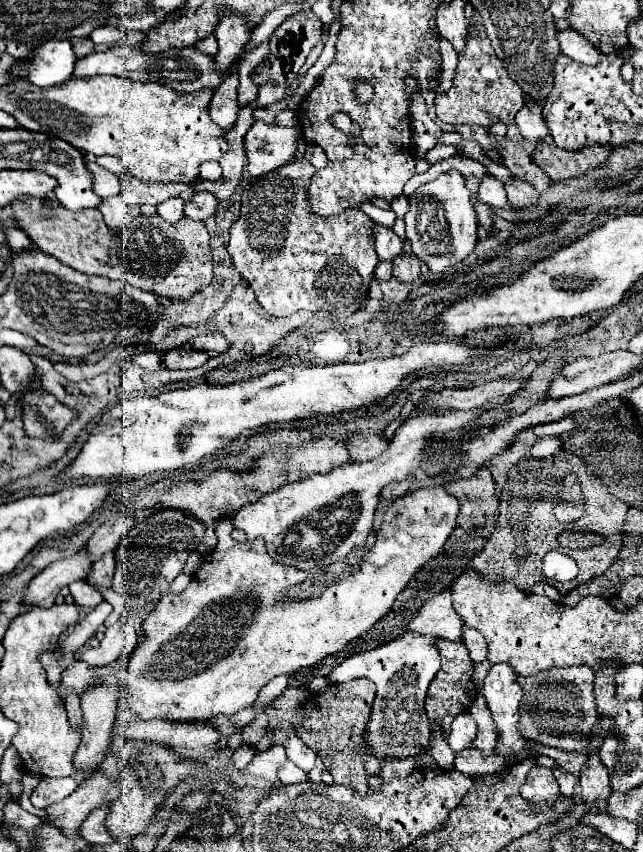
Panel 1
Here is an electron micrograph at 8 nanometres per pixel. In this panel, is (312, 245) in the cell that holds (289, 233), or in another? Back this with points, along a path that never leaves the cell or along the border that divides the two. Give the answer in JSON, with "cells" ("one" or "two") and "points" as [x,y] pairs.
{"cells":"one","points":[[291,237]]}

